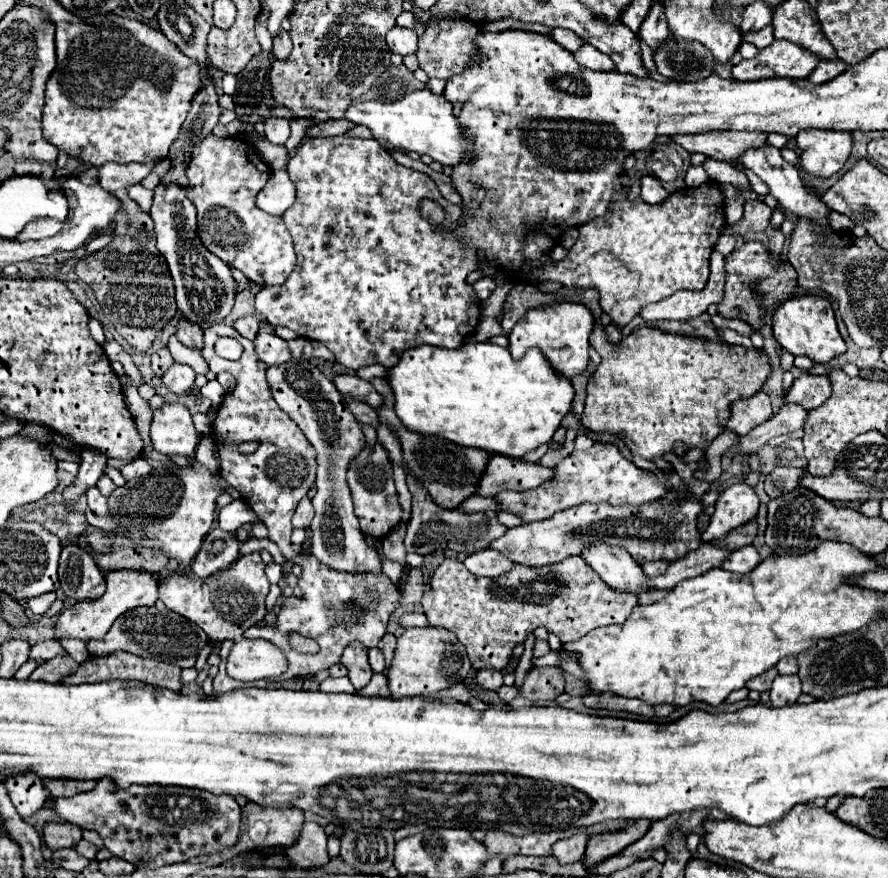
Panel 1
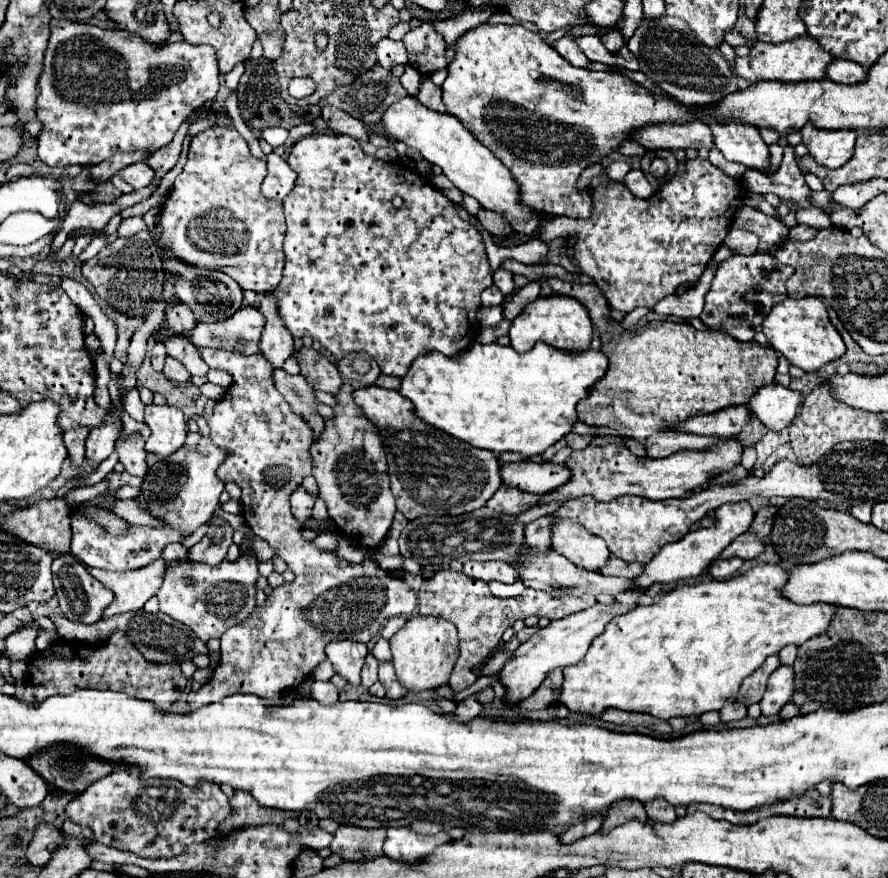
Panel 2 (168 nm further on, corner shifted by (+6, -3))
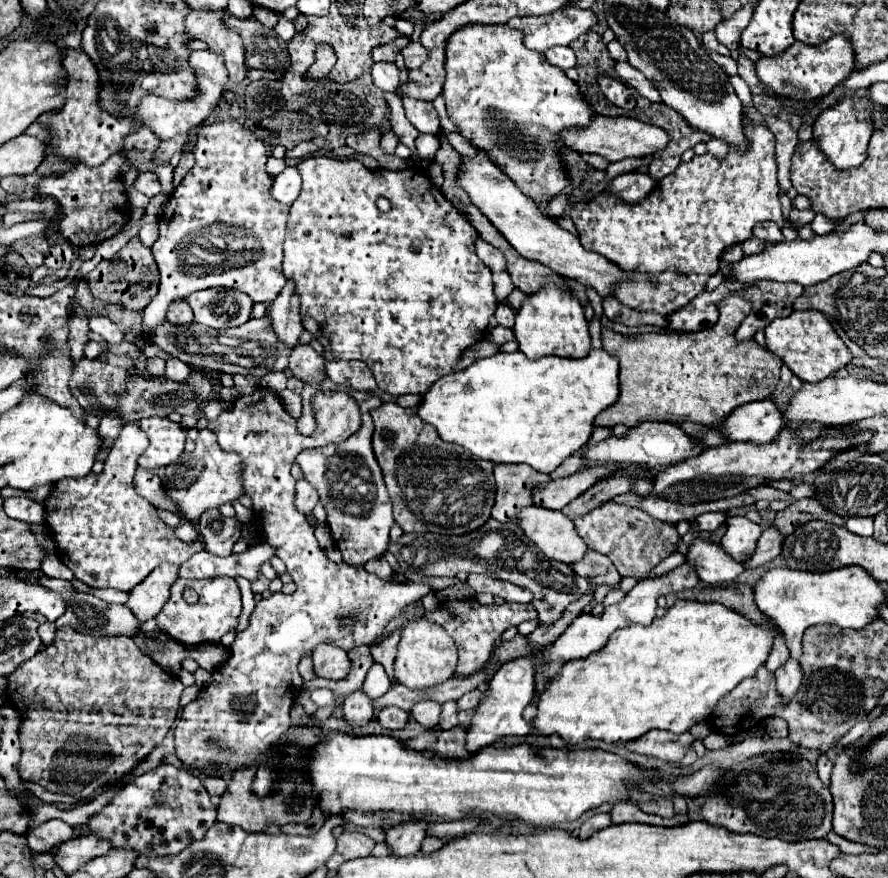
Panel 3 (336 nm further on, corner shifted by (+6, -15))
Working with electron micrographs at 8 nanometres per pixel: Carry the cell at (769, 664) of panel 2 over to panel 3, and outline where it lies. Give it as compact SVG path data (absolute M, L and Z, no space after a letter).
M780 636L780 638L776 638L774 640L774 648L772 648L772 652L770 652L770 656L768 656L768 660L766 660L766 670L768 672L776 672L786 660L788 660L788 648L786 648L786 644L784 644L784 638Z

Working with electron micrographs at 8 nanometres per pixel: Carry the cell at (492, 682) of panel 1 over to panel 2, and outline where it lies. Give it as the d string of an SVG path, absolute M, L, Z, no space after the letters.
M468 696L464 702L460 702L460 704L456 706L454 716L456 716L458 722L468 724L468 722L472 722L476 716L480 716L480 712L482 712L482 704L476 700L476 696Z

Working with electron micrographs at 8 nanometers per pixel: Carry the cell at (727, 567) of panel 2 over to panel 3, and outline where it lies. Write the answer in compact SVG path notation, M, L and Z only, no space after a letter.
M696 538L694 544L690 546L686 560L696 566L700 580L710 586L734 582L744 572L744 566L740 562L732 560L720 548L720 544L704 544L702 546L700 538Z

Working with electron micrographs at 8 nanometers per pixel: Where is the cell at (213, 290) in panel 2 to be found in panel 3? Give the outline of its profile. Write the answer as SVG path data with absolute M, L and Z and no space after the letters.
M228 288L200 290L190 294L186 302L194 312L194 320L214 330L244 324L246 320L250 320L250 310L254 306L254 302L246 294Z

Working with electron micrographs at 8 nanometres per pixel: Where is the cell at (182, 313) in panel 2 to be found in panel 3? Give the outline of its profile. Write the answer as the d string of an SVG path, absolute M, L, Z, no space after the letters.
M178 300L168 308L168 322L170 324L192 324L194 316L186 300Z

